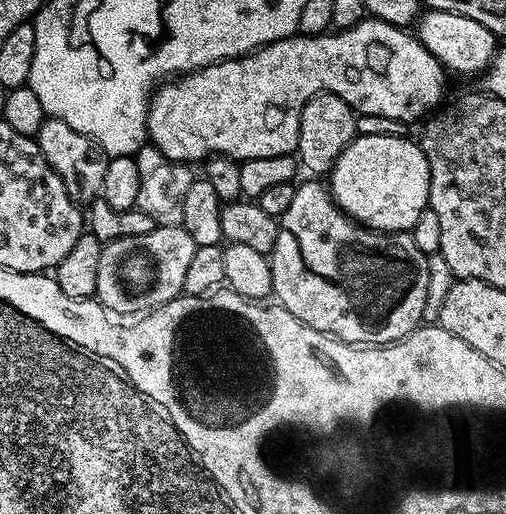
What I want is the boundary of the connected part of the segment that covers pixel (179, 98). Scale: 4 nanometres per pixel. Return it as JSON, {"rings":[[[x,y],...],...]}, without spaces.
{"rings":[[[367,17],[361,19],[355,27],[349,27],[343,31],[335,30],[333,33],[324,35],[303,35],[301,33],[295,33],[289,35],[286,39],[269,43],[266,47],[260,47],[258,50],[250,52],[249,55],[242,56],[240,59],[223,59],[220,63],[213,63],[211,67],[204,67],[200,71],[191,71],[181,77],[171,78],[165,85],[159,86],[151,98],[150,111],[146,114],[146,134],[149,142],[158,147],[160,153],[170,158],[172,163],[178,164],[194,165],[197,159],[199,161],[205,161],[215,155],[226,155],[230,159],[239,161],[255,159],[256,157],[294,155],[297,152],[298,138],[300,137],[300,113],[304,109],[306,102],[313,95],[323,93],[339,95],[349,107],[354,108],[358,115],[392,117],[396,121],[410,125],[413,124],[413,119],[419,119],[419,121],[425,120],[443,102],[442,94],[446,91],[446,77],[448,75],[442,63],[436,57],[430,55],[424,44],[411,34],[409,30],[395,27],[382,19]]]}

